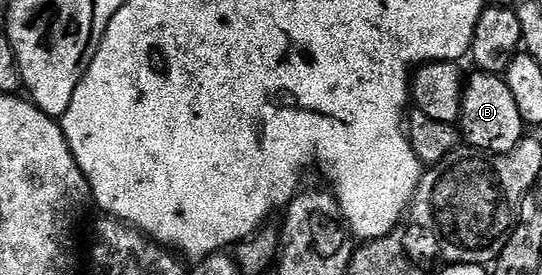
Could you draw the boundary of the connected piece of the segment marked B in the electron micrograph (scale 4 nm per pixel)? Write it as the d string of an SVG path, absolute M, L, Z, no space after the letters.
M476 71L474 75L468 75L463 86L463 101L458 123L462 139L480 152L512 152L525 139L523 132L525 125L521 118L521 110L517 110L517 102L509 91L506 79L503 76L491 76L488 72Z

